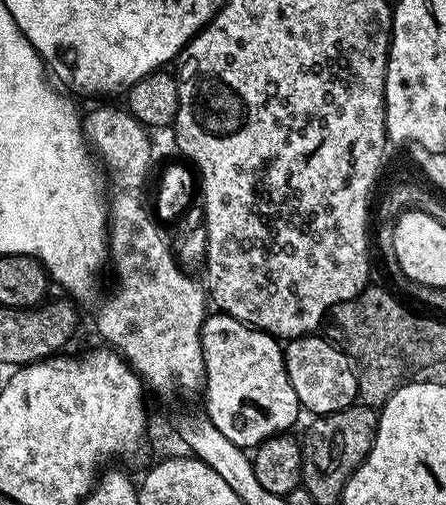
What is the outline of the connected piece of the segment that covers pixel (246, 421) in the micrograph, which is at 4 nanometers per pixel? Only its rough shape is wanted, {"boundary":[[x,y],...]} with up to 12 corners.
{"boundary":[[214,311],[204,413],[250,451],[300,406],[279,338]]}

